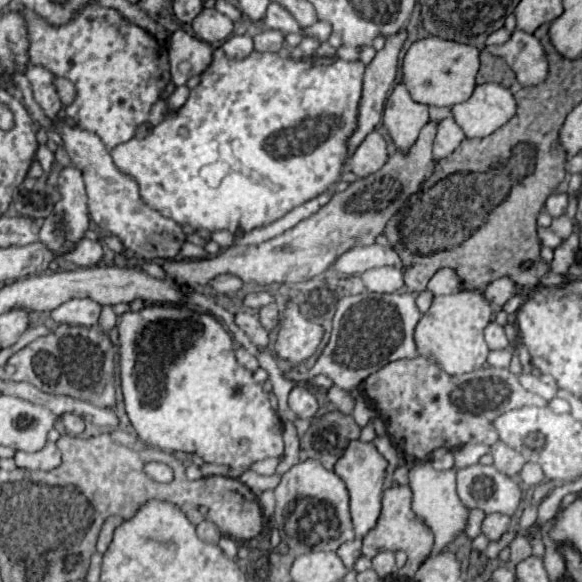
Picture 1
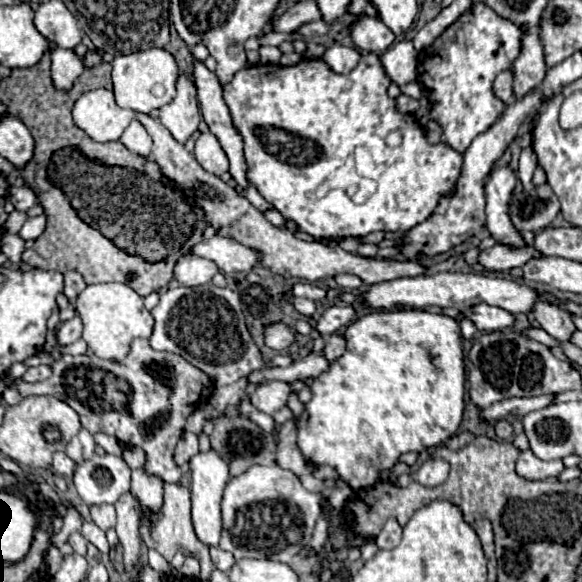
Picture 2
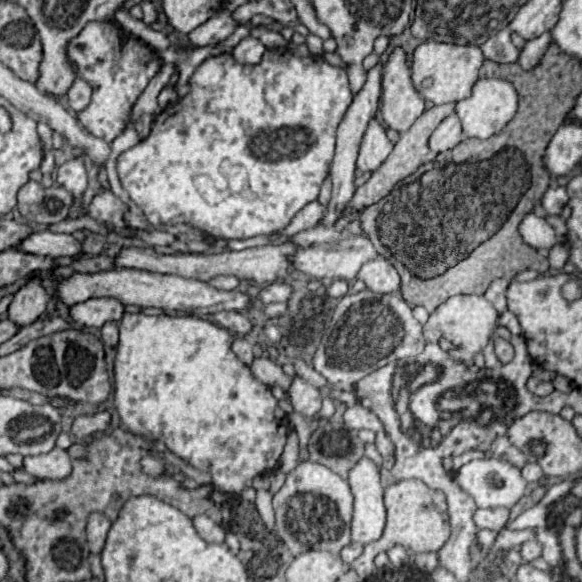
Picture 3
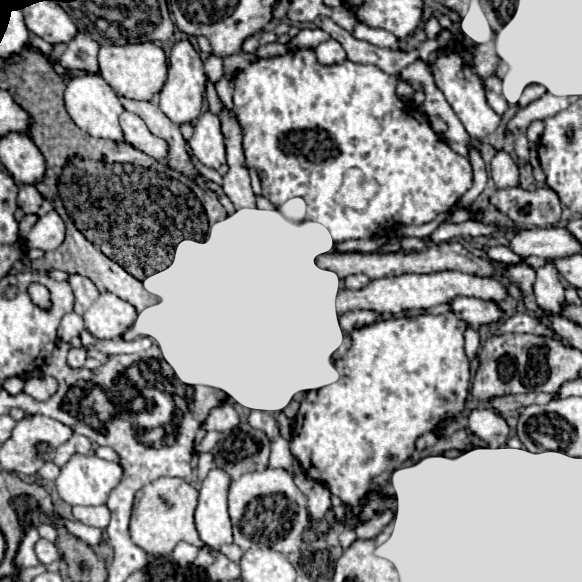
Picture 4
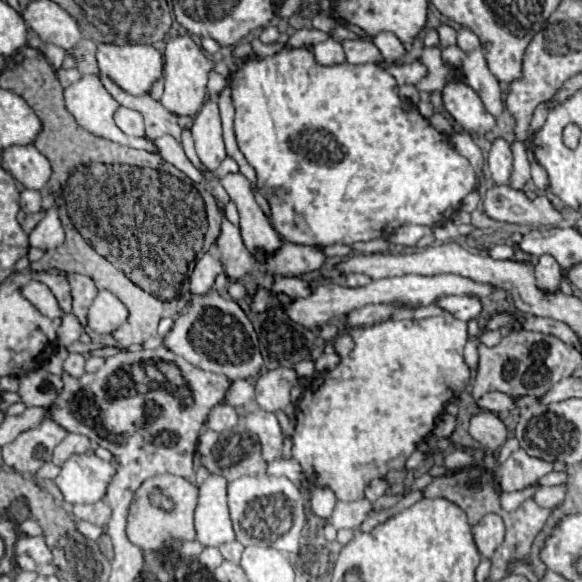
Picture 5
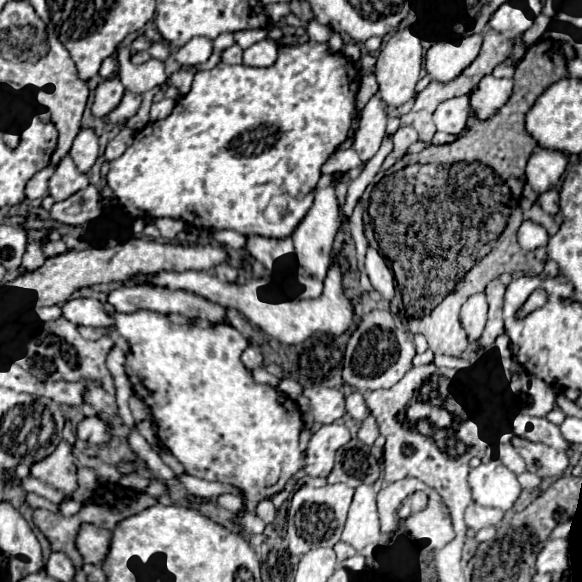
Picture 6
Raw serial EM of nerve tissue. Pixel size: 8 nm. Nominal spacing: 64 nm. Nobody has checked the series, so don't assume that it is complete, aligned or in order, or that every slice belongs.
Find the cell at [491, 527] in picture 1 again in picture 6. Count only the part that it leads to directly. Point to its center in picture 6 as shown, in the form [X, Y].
[477, 518]

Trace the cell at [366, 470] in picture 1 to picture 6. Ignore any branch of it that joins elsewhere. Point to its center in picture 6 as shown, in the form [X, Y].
[360, 527]

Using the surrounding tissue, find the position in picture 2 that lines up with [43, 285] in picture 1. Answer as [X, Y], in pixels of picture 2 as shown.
[530, 293]

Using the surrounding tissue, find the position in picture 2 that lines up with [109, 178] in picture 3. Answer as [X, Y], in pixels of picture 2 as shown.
[463, 184]

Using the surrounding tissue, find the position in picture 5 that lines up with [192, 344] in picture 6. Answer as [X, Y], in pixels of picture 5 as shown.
[399, 338]

